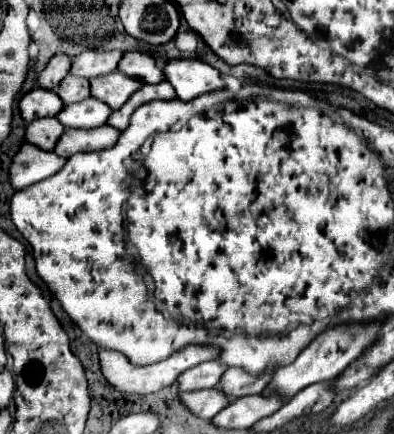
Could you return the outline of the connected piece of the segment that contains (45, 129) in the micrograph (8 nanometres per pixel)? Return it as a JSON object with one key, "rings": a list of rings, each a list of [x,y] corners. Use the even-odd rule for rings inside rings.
{"rings":[[[39,118],[27,126],[27,142],[41,150],[53,150],[57,140],[63,136],[65,126],[57,118]]]}

